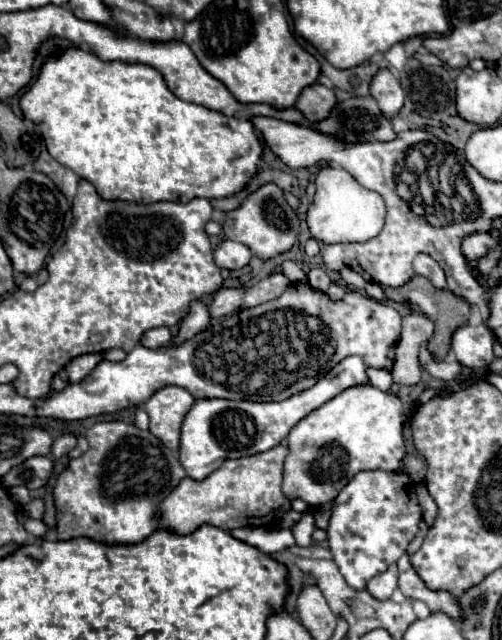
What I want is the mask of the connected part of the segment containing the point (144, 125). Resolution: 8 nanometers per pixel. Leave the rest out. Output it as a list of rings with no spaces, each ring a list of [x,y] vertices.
[[[67,48],[49,56],[37,80],[19,98],[19,106],[27,120],[41,126],[49,154],[77,176],[89,180],[105,200],[189,202],[197,196],[223,198],[239,192],[249,182],[261,156],[261,144],[249,120],[229,118],[205,106],[183,102],[151,66],[121,60],[103,62],[93,52],[81,48]]]

